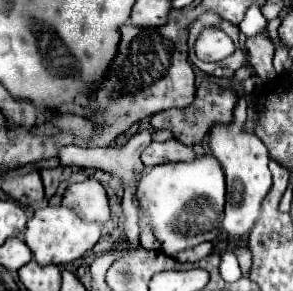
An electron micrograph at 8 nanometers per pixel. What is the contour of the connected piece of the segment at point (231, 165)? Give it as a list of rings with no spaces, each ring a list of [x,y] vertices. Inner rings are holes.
[[[239,98],[234,109],[231,124],[219,124],[209,132],[209,150],[219,160],[225,180],[227,180],[227,202],[225,202],[225,220],[223,228],[231,238],[241,238],[251,232],[255,220],[259,218],[259,206],[271,188],[271,172],[269,172],[269,152],[267,146],[253,134],[245,132],[239,119],[247,119],[248,103]]]

